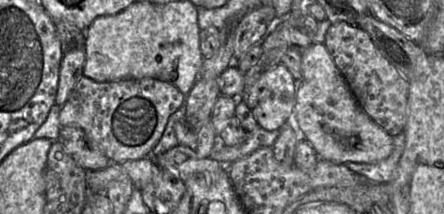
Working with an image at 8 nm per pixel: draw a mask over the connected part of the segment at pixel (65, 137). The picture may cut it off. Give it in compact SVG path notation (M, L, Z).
M77 126L61 127L58 140L74 161L86 171L105 169L111 164L103 149Z

